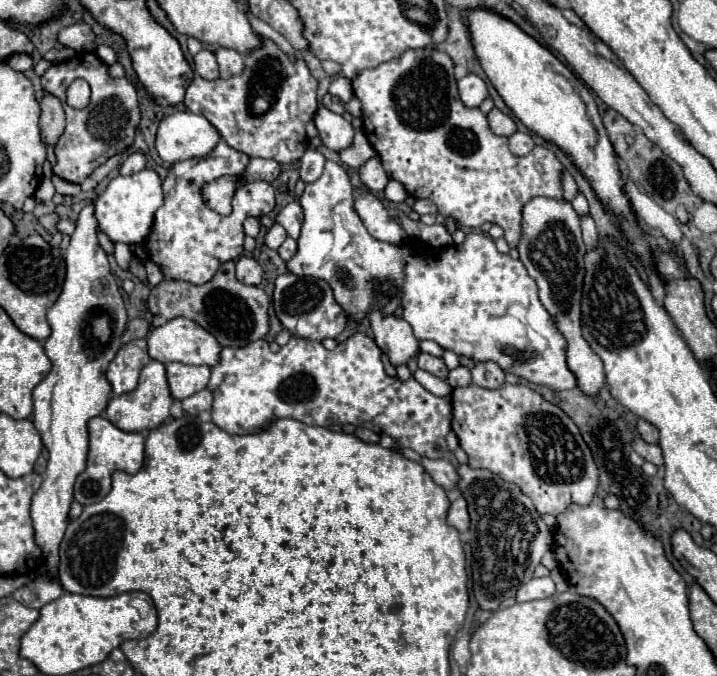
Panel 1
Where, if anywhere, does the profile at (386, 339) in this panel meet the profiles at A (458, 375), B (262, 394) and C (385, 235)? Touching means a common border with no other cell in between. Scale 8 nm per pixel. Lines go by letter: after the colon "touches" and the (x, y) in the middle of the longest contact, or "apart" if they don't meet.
A: apart
B: touches (375, 342)
C: apart

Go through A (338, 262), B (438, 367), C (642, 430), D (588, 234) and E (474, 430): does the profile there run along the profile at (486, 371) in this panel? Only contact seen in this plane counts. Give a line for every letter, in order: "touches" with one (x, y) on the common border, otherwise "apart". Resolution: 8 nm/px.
A: touches (492, 362)
B: apart
C: apart
D: apart
E: touches (486, 387)

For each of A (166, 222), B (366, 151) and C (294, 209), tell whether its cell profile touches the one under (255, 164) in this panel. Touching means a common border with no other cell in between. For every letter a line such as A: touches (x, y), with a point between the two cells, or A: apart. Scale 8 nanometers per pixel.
A: touches (258, 180)
B: apart
C: apart

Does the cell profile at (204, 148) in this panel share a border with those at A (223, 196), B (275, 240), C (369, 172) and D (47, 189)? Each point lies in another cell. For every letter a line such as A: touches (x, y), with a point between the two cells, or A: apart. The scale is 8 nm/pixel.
A: apart
B: apart
C: apart
D: apart

